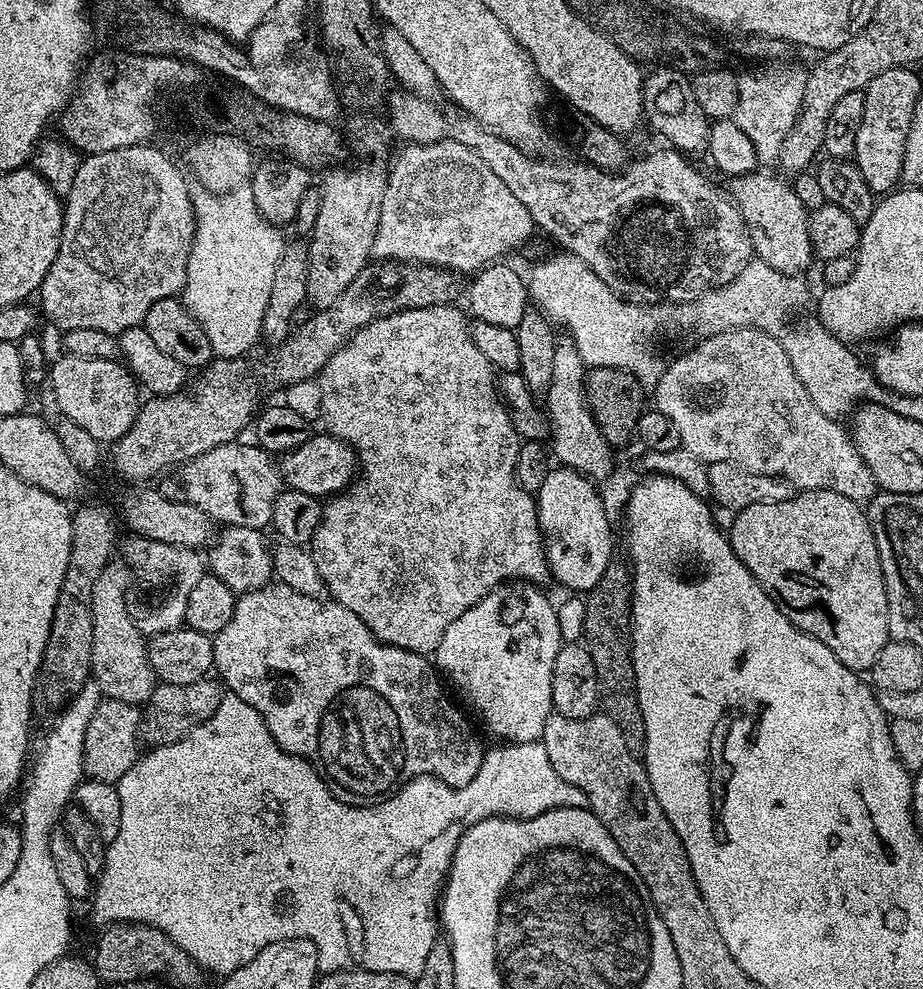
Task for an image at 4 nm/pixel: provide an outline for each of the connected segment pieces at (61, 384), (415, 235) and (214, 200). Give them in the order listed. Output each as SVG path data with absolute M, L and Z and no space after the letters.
M67 354L61 357L61 360L52 364L51 399L59 415L82 426L82 430L88 431L101 445L111 446L121 440L126 430L130 430L142 403L141 393L132 374L115 359L78 358Z
M439 140L433 144L409 144L403 145L404 149L396 156L396 161L391 161L388 168L388 181L384 187L382 194L382 202L380 203L380 213L378 214L378 226L374 234L372 242L372 253L377 261L380 262L403 262L405 264L426 264L429 268L446 268L450 272L457 274L475 273L477 270L499 261L507 252L512 252L515 248L520 247L526 240L530 239L532 232L534 233L534 225L530 218L530 210L526 210L526 206L522 206L522 202L518 202L518 198L514 198L514 194L510 194L510 190L504 183L502 178L498 178L498 174L494 174L494 170L490 170L490 166L486 166L486 162L482 162L482 158L478 158L478 154L474 154L472 149L462 146L456 140Z
M241 186L235 188L233 192L221 192L219 194L207 190L200 190L200 193L197 191L192 197L192 209L196 215L196 233L186 266L188 281L184 284L182 302L186 306L186 310L190 310L190 314L194 314L194 318L198 318L198 326L202 326L202 330L206 330L206 338L210 338L213 357L222 360L238 360L247 357L249 355L247 352L255 346L256 339L258 341L261 339L262 318L266 314L266 302L270 302L270 285L274 278L274 266L278 266L278 258L285 250L286 240L280 237L281 229L277 225L272 224L266 218L262 218L258 206L254 202L251 187L248 186Z

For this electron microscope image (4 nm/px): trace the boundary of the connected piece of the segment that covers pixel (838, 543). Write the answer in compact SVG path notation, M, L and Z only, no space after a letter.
M809 488L797 491L786 502L746 506L739 509L733 516L736 517L732 520L732 532L730 531L732 552L743 562L746 570L750 570L750 574L760 583L762 590L766 590L766 594L775 602L778 610L782 610L782 614L786 614L786 618L795 628L818 638L818 642L822 642L822 646L830 649L834 653L834 658L838 658L838 662L842 662L842 666L861 674L867 673L874 666L878 654L882 654L882 646L888 644L890 637L888 634L888 591L882 574L882 562L872 527L868 521L868 513L862 507L861 501L846 498L846 494L838 494L829 488Z

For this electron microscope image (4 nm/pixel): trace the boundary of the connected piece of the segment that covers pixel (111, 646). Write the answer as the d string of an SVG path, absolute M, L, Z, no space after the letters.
M116 558L98 574L98 582L94 582L94 598L92 599L92 666L90 676L101 693L107 699L118 702L130 702L137 706L148 703L150 694L157 686L156 675L148 661L146 638L138 630L138 626L128 613L130 596L130 573L123 559Z

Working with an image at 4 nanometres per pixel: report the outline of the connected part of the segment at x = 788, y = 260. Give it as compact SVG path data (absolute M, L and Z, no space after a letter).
M757 170L745 176L731 177L730 199L742 214L753 255L779 273L801 275L814 260L809 238L809 211L802 206L791 183L766 172Z

